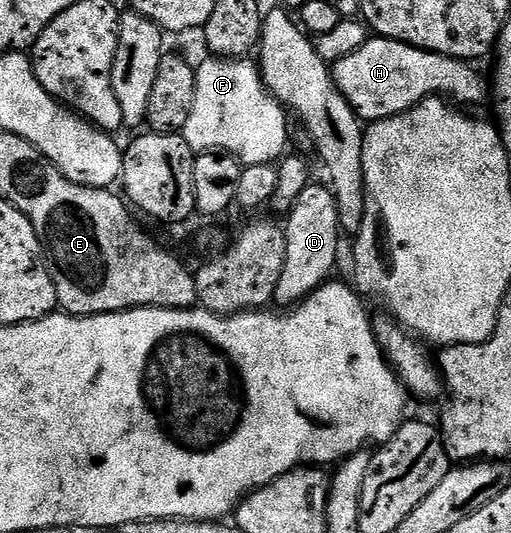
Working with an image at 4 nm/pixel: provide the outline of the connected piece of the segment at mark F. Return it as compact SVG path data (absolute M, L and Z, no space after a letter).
M207 58L196 67L195 77L197 98L193 98L193 114L189 114L181 135L196 153L214 150L248 165L275 164L288 151L288 113L267 91L262 72L250 59Z

